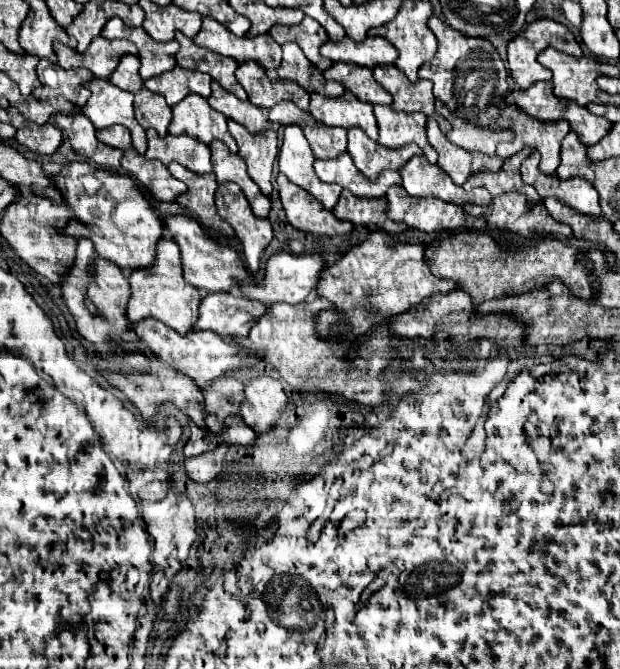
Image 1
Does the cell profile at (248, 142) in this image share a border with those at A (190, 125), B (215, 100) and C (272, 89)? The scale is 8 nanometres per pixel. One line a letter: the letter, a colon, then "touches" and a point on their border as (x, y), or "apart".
A: touches (232, 135)
B: touches (245, 127)
C: apart

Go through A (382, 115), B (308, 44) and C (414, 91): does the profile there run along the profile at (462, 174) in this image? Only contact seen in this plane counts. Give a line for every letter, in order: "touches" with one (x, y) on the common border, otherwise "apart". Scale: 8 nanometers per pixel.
A: touches (429, 142)
B: apart
C: touches (438, 124)

